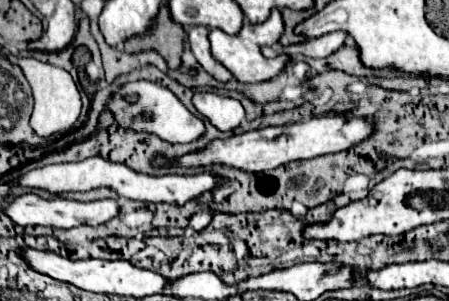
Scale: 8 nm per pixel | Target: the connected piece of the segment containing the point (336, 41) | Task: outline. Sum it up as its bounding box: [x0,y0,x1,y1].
[264,31,346,57]

